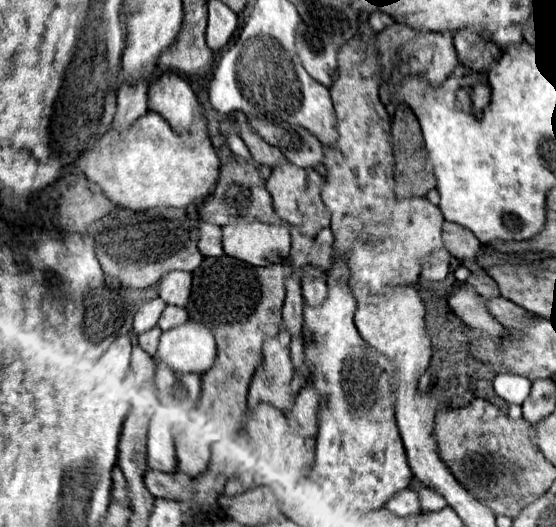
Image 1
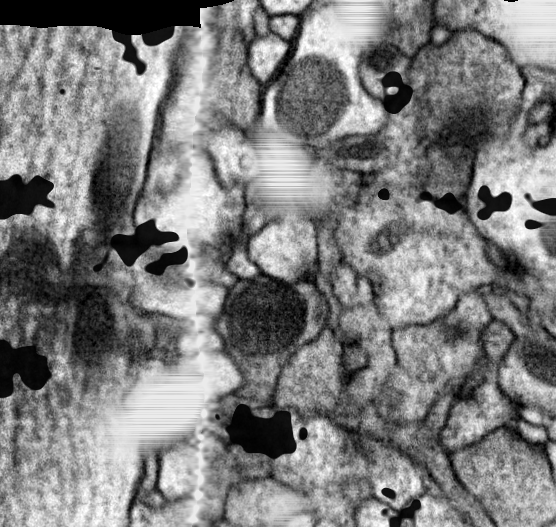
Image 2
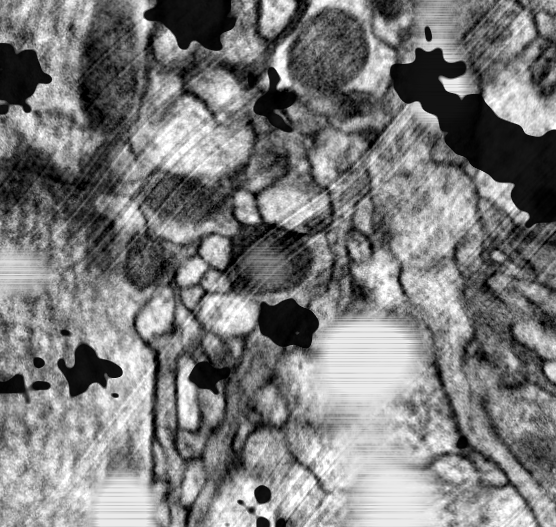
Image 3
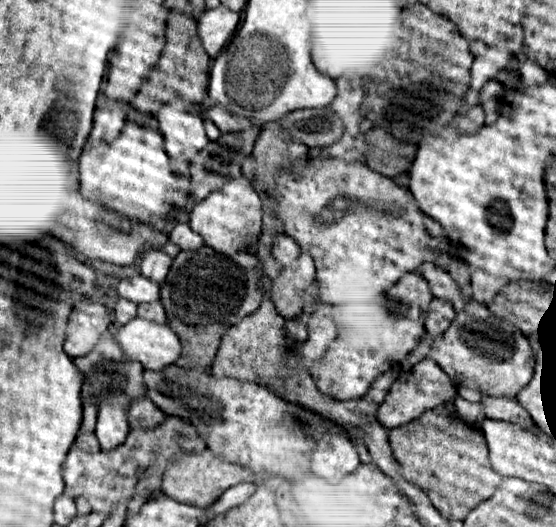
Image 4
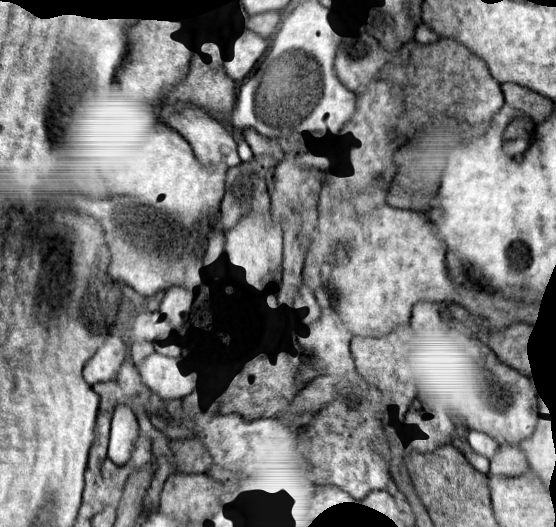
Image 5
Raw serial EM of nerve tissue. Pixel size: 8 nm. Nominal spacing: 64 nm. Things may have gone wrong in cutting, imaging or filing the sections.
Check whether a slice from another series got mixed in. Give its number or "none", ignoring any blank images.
none

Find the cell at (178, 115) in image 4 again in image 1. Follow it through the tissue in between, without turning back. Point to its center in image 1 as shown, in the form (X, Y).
(175, 99)

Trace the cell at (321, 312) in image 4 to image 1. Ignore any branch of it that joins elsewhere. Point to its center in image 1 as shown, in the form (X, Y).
(305, 419)

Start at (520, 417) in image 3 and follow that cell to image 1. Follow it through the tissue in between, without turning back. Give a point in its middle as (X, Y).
(500, 460)

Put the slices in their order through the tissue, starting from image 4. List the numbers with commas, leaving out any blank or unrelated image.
4, 2, 5, 3, 1

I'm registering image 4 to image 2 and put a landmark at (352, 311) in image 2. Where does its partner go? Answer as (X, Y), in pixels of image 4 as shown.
(293, 285)

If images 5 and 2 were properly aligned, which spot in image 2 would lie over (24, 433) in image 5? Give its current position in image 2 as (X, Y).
(63, 474)

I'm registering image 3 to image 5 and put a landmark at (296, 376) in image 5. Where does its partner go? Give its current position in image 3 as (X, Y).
(348, 306)

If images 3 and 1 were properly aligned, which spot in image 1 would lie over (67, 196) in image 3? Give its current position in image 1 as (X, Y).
(13, 242)

